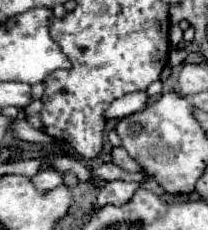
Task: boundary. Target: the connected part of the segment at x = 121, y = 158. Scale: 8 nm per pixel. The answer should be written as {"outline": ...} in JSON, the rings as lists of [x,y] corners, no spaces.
{"outline":[[[118,147],[112,151],[112,163],[126,169],[126,171],[140,171],[140,165],[126,153],[126,149]]]}

